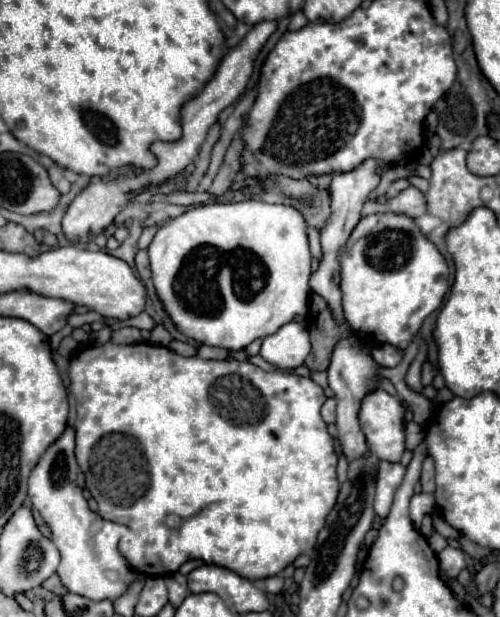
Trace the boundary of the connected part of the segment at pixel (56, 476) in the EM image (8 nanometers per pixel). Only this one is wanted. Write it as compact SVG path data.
M67 426L63 436L43 452L39 464L31 470L29 476L29 500L35 510L43 516L51 528L51 540L61 552L61 564L57 574L69 592L81 594L91 600L115 600L131 584L135 572L127 560L117 550L117 542L123 534L129 532L127 526L103 520L99 514L91 512L83 492L77 486L77 460L75 460L75 430Z

